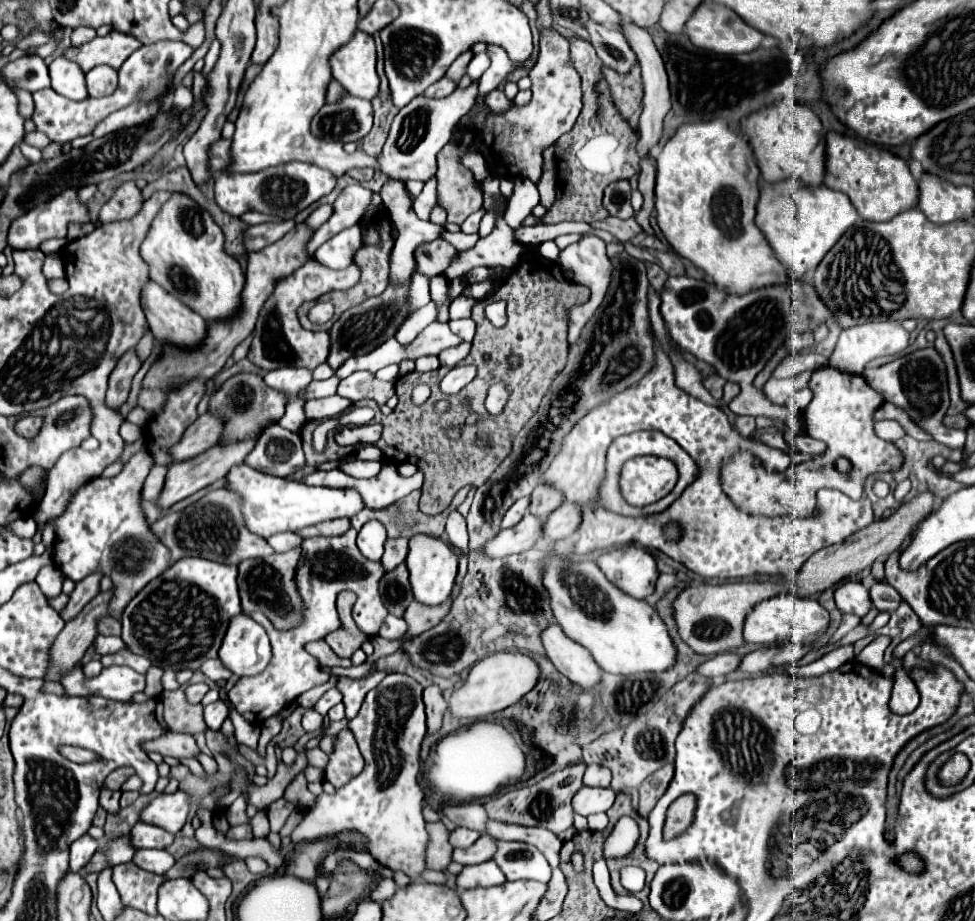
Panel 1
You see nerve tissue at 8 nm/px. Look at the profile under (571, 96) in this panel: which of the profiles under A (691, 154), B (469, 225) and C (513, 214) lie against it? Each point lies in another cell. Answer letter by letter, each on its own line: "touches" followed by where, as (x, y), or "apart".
A: apart
B: touches (469, 214)
C: touches (526, 179)

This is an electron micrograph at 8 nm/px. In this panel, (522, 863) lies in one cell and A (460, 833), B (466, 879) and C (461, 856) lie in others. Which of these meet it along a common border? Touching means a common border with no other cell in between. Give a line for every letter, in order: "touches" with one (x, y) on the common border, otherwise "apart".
A: apart
B: touches (499, 869)
C: touches (494, 851)

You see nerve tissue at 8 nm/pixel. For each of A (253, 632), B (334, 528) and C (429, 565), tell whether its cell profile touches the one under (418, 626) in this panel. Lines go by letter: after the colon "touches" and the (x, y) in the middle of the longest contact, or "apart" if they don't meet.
A: apart
B: apart
C: touches (430, 604)

